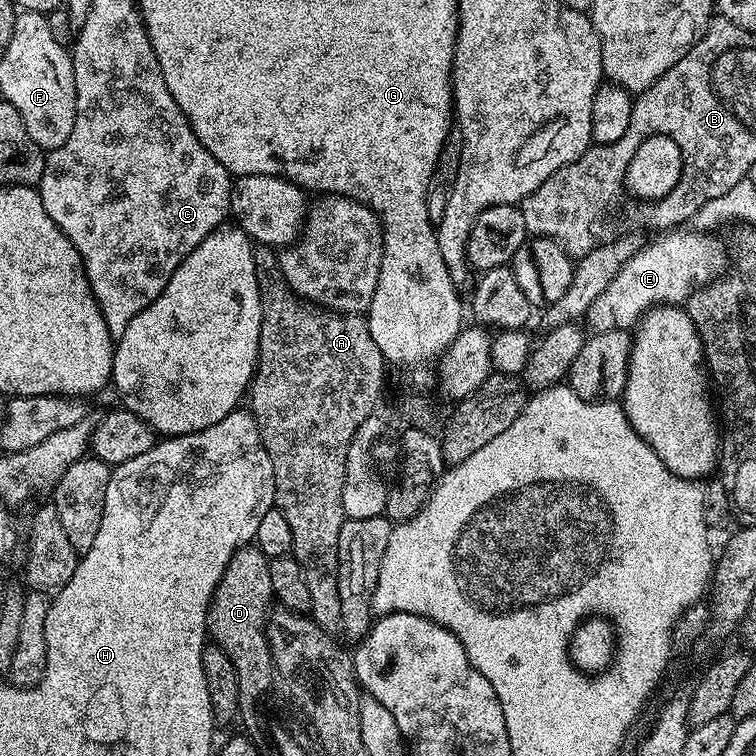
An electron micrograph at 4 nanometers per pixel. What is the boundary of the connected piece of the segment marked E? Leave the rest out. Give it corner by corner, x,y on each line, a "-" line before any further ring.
681,226
665,231
653,244
645,243
614,274
610,286
594,298
586,313
587,327
592,332
619,328
630,330
640,323
645,312
657,306
680,306
697,288
719,280
730,267
726,246
716,236
704,232
687,232

